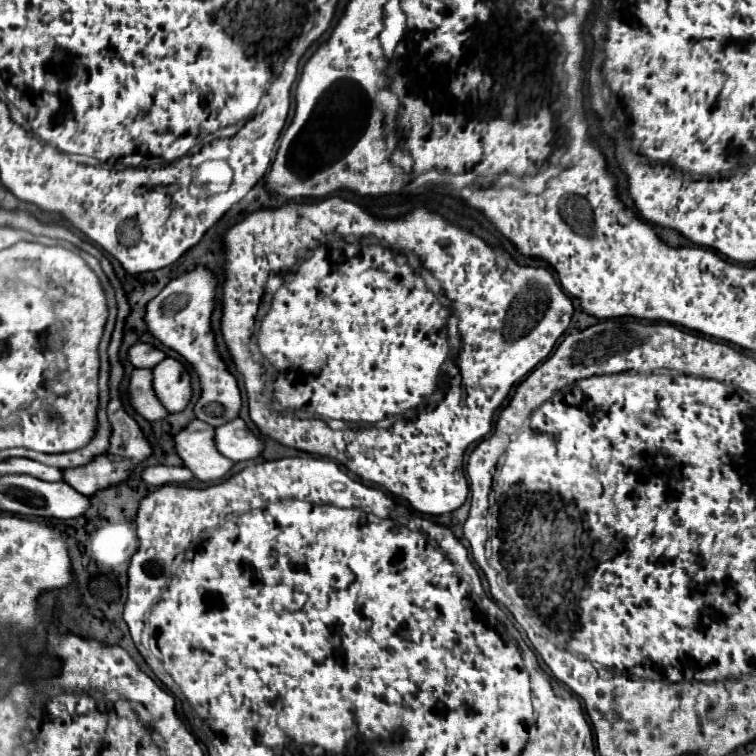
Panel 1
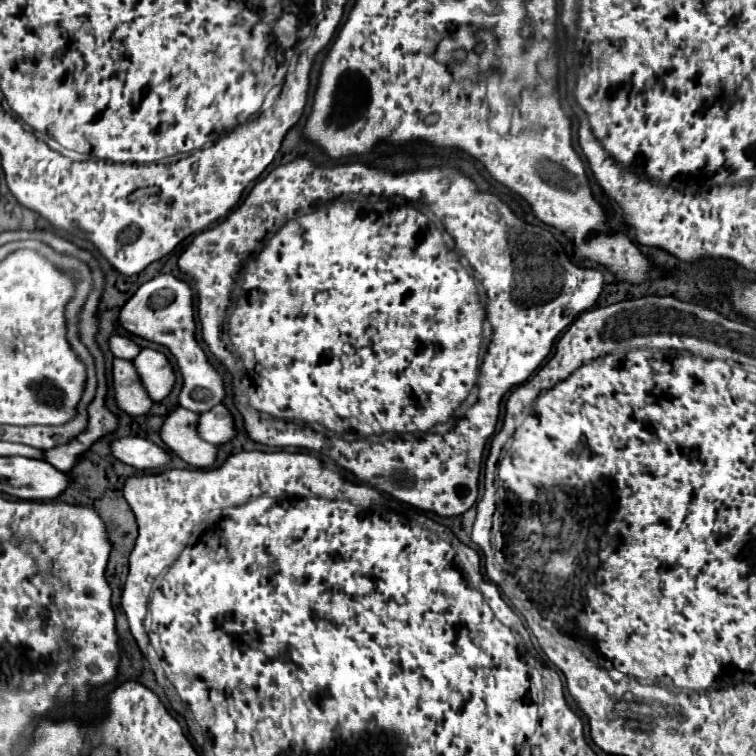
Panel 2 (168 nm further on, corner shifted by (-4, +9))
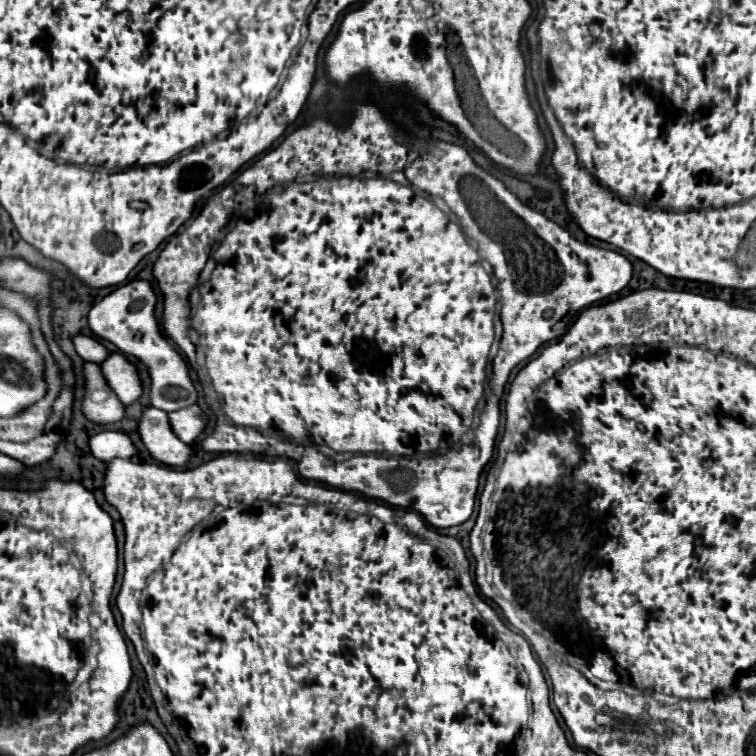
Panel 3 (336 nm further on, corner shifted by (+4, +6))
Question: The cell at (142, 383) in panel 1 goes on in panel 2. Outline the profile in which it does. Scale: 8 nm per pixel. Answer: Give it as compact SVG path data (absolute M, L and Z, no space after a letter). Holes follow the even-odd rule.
M116 358L112 362L112 390L116 406L130 416L142 416L154 404L148 400L148 394L144 392L144 386L140 384L136 370L128 360Z

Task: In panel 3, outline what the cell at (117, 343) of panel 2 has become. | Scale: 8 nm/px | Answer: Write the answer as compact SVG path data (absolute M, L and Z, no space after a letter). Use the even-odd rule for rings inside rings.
M76 335L74 337L74 347L76 347L76 353L84 361L102 363L110 355L110 351L96 337L90 337L90 335Z

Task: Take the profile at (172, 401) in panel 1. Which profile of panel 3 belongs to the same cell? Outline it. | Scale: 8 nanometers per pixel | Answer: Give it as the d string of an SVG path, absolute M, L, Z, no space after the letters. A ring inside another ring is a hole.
M112 353L100 367L108 385L114 389L124 405L132 405L140 399L142 381L138 367L132 361L128 361L122 353Z

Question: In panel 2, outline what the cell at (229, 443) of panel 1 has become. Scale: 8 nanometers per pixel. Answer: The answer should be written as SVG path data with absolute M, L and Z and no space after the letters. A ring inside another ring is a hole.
M218 404L208 412L202 412L198 416L198 424L196 424L198 436L210 444L224 444L230 442L234 438L234 426L232 426L232 416L226 410L226 406Z

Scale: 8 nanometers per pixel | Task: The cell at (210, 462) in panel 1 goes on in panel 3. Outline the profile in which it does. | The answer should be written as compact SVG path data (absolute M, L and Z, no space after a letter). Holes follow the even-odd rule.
M148 407L144 411L140 421L140 437L150 455L160 463L184 467L192 457L190 445L176 439L176 433L168 423L168 413L156 407Z

